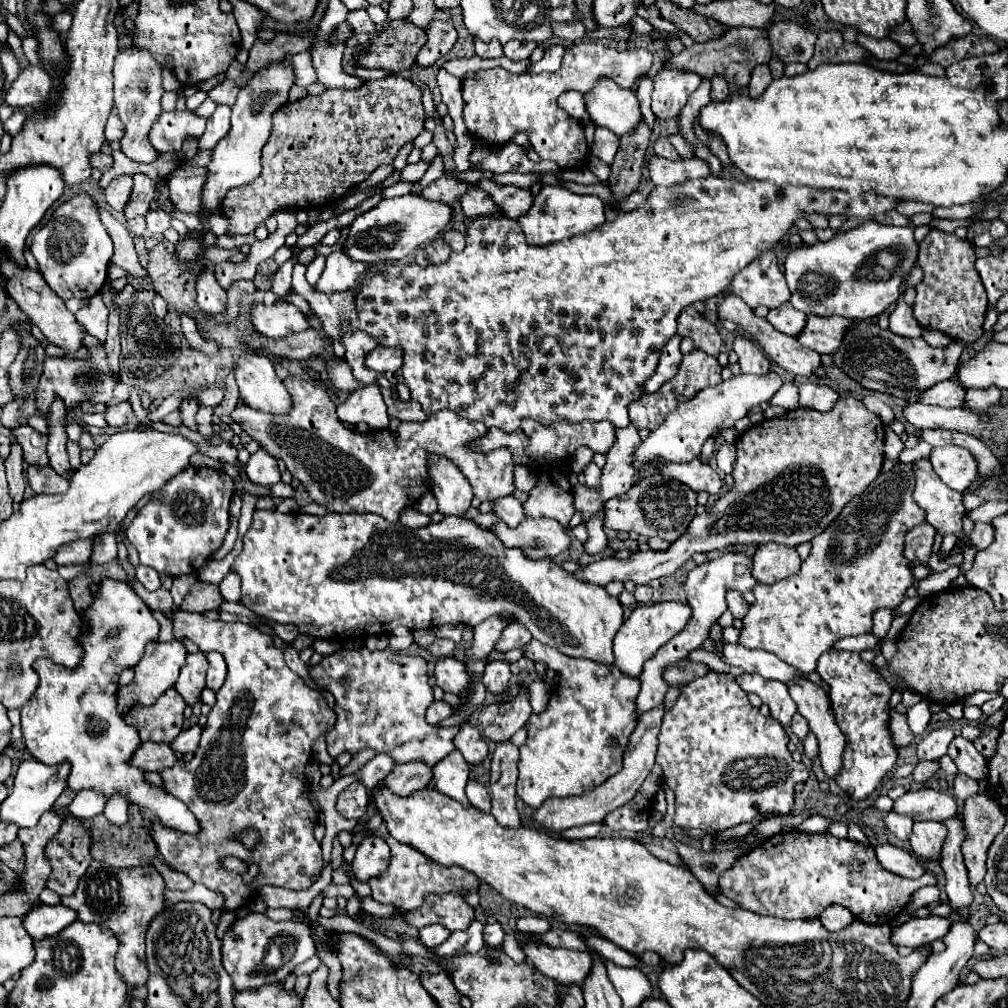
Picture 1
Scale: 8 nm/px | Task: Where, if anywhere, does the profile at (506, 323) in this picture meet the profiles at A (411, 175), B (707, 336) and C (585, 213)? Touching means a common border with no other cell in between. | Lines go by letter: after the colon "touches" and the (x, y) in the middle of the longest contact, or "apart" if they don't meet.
A: apart
B: touches (678, 317)
C: touches (553, 242)

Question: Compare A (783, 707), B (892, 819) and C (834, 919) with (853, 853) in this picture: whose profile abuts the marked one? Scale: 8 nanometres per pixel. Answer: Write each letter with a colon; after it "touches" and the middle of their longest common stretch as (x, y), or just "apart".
A: apart
B: apart
C: touches (839, 905)

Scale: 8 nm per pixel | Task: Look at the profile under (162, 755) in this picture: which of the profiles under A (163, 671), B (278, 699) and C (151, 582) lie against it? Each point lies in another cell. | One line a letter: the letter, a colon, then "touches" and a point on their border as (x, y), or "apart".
A: apart
B: touches (168, 767)
C: apart

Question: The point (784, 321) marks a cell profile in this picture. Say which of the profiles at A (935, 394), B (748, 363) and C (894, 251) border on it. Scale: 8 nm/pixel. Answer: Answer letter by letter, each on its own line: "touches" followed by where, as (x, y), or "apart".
A: apart
B: apart
C: touches (796, 309)

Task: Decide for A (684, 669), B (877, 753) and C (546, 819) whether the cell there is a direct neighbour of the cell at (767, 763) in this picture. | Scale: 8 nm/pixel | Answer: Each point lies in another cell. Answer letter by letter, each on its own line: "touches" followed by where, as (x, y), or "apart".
A: touches (695, 678)
B: apart
C: touches (658, 737)

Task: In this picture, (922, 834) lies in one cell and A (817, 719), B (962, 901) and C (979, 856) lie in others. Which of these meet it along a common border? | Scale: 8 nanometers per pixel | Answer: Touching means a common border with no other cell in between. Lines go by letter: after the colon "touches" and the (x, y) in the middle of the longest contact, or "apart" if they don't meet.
A: apart
B: touches (944, 839)
C: apart

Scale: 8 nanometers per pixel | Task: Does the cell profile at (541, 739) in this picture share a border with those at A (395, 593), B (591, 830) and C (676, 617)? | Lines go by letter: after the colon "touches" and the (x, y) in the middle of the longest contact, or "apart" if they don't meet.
A: touches (571, 656)
B: apart
C: touches (624, 673)

